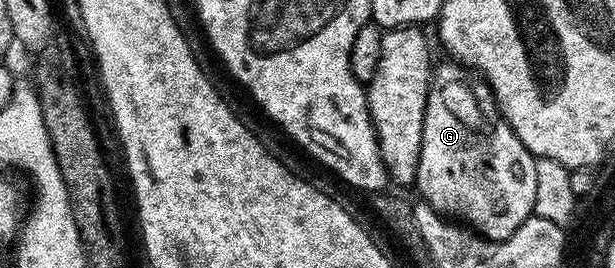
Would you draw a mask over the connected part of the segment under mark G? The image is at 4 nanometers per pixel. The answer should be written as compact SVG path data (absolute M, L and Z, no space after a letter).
M454 59L444 65L436 64L431 75L431 88L427 91L427 105L423 108L423 134L421 135L421 159L417 163L414 188L426 204L448 219L454 219L470 227L489 241L504 241L533 216L537 199L536 158L517 139L513 127L499 112L491 86L478 83L470 77L464 66Z

